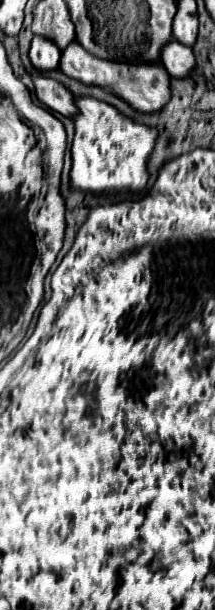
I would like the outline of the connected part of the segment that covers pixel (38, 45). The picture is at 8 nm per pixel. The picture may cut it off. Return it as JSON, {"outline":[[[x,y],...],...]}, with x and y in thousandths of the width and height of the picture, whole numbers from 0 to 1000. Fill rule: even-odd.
{"outline":[[[163,57],[153,67],[144,67],[135,97],[144,97],[153,110],[181,113],[181,116],[265,116],[274,113],[284,84],[265,80],[265,74],[247,67]]]}

